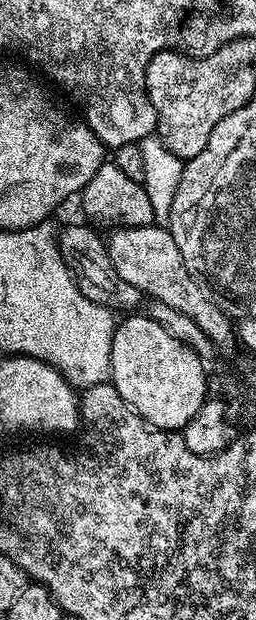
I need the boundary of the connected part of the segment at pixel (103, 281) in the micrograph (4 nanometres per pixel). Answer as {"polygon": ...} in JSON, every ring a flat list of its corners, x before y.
{"polygon":[[69,224,65,229,62,227,57,237,63,262,69,267,69,272,79,290,84,296,91,298,91,302,116,310,118,313,121,311,121,314,129,314,140,309,137,307,140,306,141,300,143,301,143,293,135,290,135,286,131,286,131,282,125,281,115,270,115,266,111,266,109,245,103,236,100,236,102,233,96,227,85,224]]}

